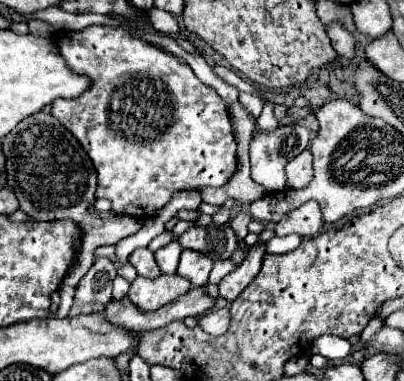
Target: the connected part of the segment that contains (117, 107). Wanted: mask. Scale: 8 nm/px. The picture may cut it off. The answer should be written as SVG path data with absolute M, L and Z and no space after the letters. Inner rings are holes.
M90 25L81 31L72 31L60 33L53 39L54 44L58 45L62 57L66 59L66 63L76 71L76 73L84 73L88 75L94 83L92 87L76 97L76 99L56 99L54 107L52 107L52 115L68 129L74 133L74 137L80 141L80 145L84 147L84 151L88 153L88 157L92 159L92 165L96 169L98 175L98 189L96 189L96 197L104 197L112 203L112 211L114 213L126 213L132 217L152 217L156 215L156 211L160 211L170 197L176 191L190 191L190 189L202 189L202 187L222 187L234 173L236 173L236 141L232 135L232 123L228 117L228 109L226 103L222 101L222 97L208 85L204 85L186 63L180 63L178 57L130 35L128 31L124 31L122 27L109 27L101 25Z

